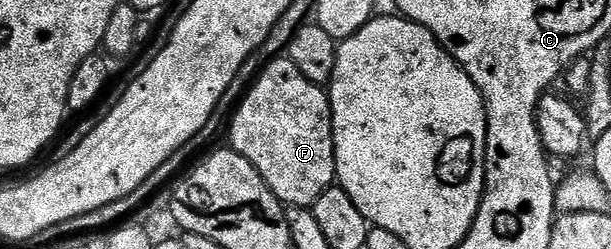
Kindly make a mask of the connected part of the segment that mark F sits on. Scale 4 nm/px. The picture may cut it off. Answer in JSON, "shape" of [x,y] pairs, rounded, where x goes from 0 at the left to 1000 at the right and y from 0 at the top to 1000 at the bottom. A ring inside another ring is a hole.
{"shape":[[[448,233],[429,273],[417,329],[404,353],[391,426],[383,434],[375,478],[375,526],[376,510],[376,602],[412,655],[439,759],[470,831],[514,835],[519,791],[525,791],[525,775],[550,731],[542,402],[537,369],[524,337],[501,317],[476,237]]]}

